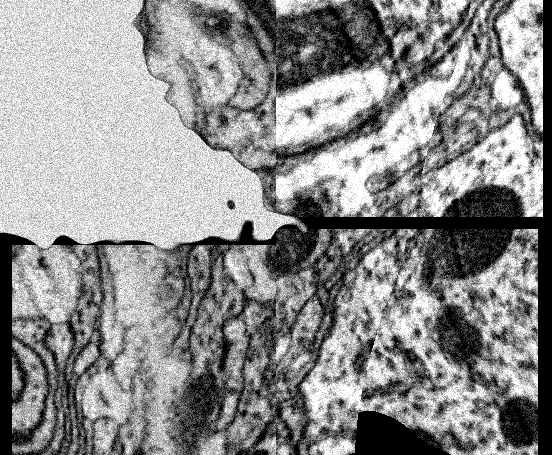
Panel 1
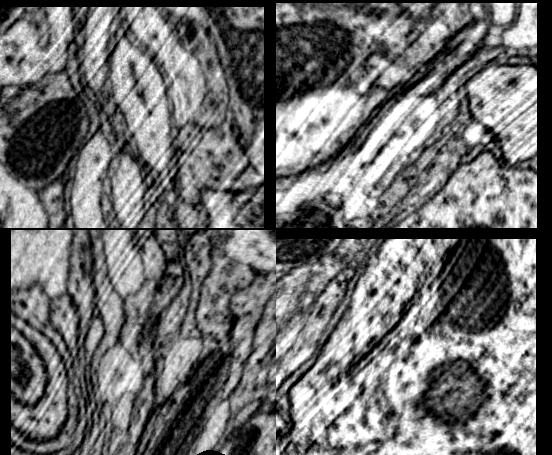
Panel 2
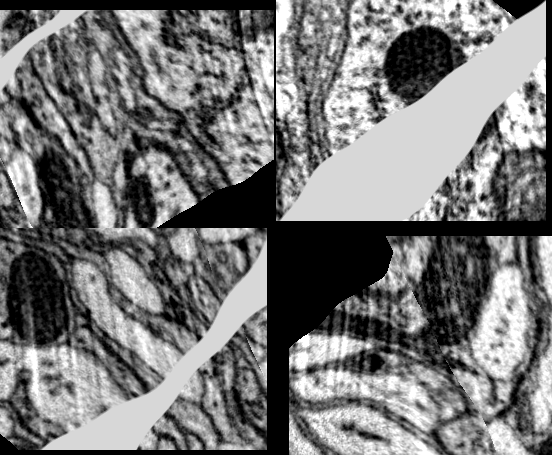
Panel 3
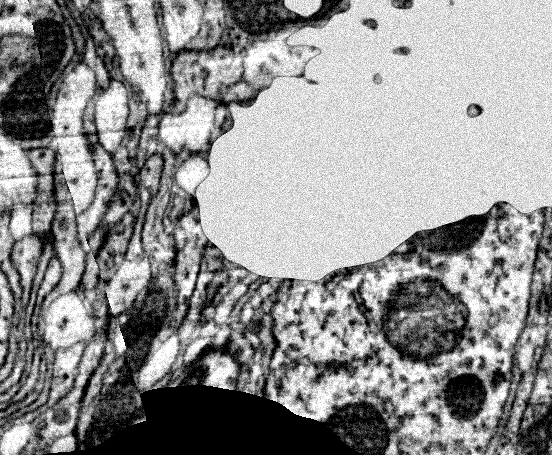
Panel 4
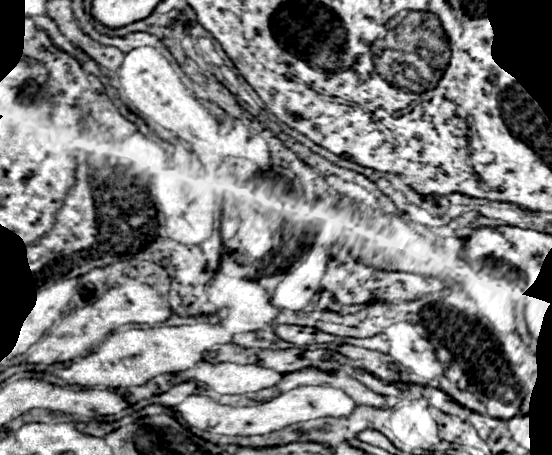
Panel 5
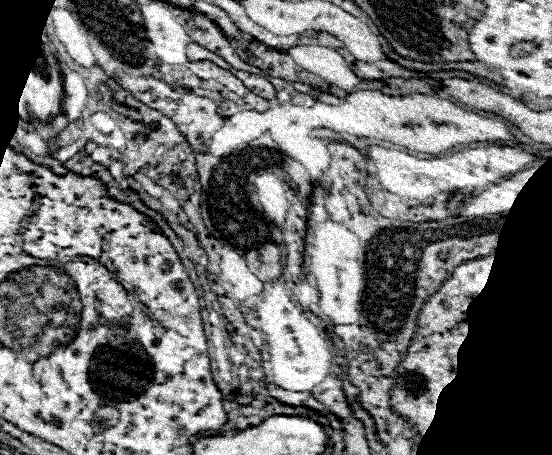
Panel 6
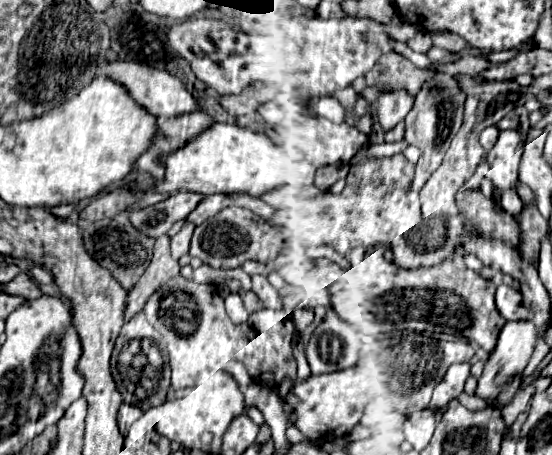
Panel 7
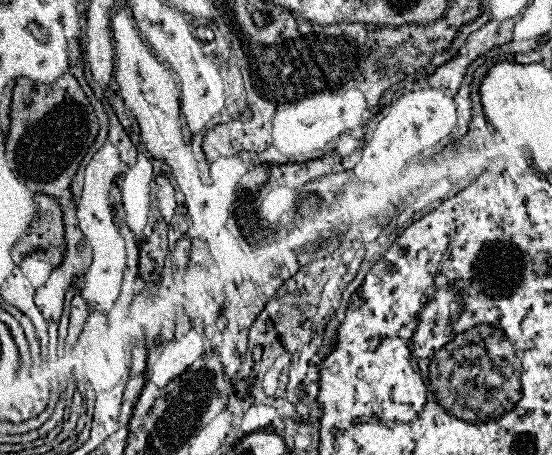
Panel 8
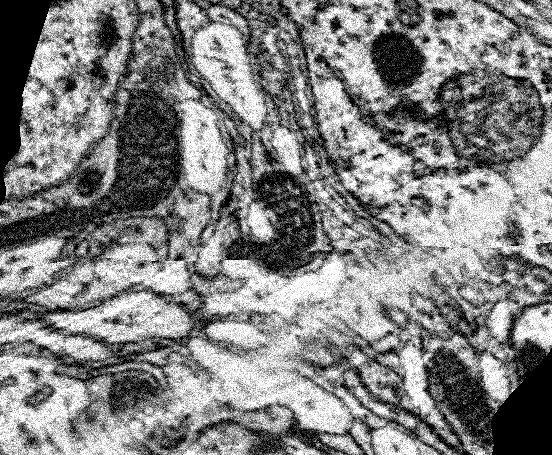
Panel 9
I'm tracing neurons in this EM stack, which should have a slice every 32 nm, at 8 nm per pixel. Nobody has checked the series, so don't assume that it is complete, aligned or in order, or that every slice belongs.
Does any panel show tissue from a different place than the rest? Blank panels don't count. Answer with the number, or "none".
7

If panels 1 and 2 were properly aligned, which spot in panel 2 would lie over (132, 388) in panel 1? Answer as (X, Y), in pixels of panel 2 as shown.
(141, 355)

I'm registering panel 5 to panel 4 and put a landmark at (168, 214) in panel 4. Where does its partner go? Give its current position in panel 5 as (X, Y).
(337, 312)

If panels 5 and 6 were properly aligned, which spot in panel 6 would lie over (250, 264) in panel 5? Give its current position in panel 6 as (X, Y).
(279, 169)

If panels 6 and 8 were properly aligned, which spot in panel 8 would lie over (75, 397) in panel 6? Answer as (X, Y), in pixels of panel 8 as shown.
(536, 299)

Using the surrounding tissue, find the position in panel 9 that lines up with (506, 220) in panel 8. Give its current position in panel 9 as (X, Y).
(350, 29)

